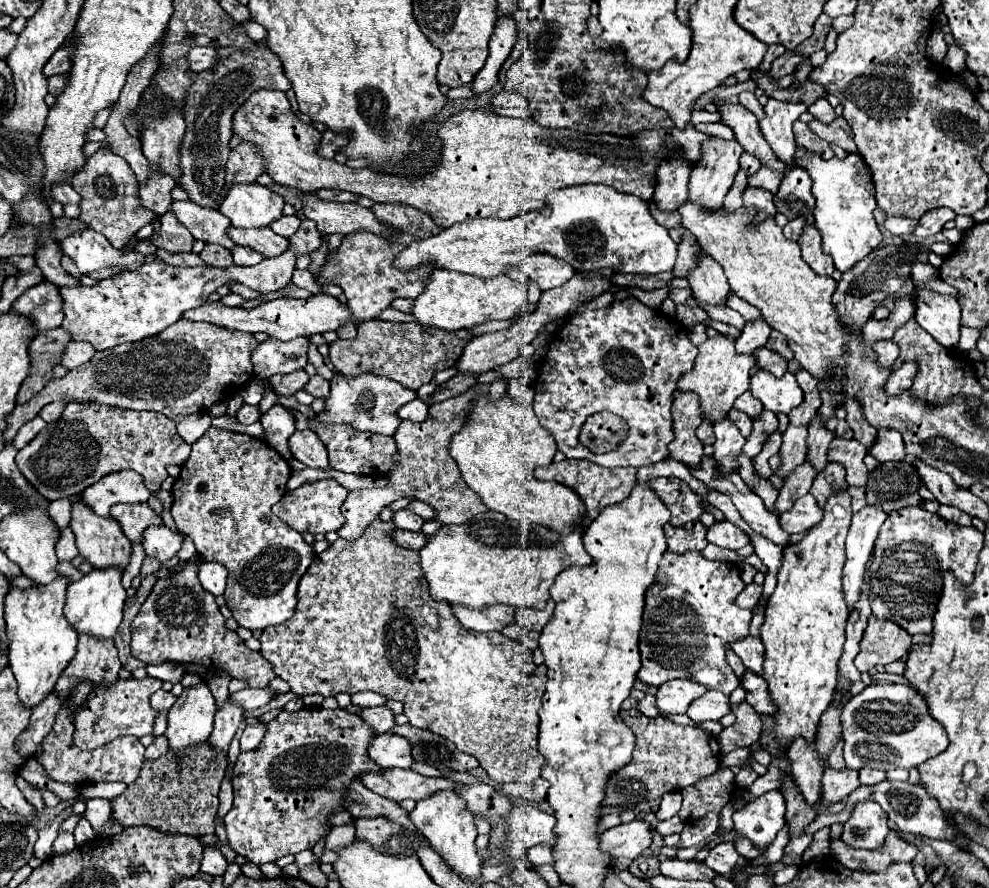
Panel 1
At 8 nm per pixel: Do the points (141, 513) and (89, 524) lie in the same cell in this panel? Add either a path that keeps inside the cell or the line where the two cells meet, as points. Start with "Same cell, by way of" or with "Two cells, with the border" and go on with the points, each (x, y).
Two cells, with the border (110, 515), (120, 524), (120, 527), (123, 529), (124, 535), (127, 536), (127, 538), (132, 543)

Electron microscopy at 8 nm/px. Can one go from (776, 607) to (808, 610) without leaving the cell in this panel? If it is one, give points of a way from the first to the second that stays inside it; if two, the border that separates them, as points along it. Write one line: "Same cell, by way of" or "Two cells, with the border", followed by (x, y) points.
Same cell, by way of (786, 610)

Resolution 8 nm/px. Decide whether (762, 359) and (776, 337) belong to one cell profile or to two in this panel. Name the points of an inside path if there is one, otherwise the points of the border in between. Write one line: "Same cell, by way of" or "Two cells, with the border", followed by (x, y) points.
Two cells, with the border (766, 347), (770, 348), (772, 351), (778, 352), (781, 356), (784, 356), (789, 361)

